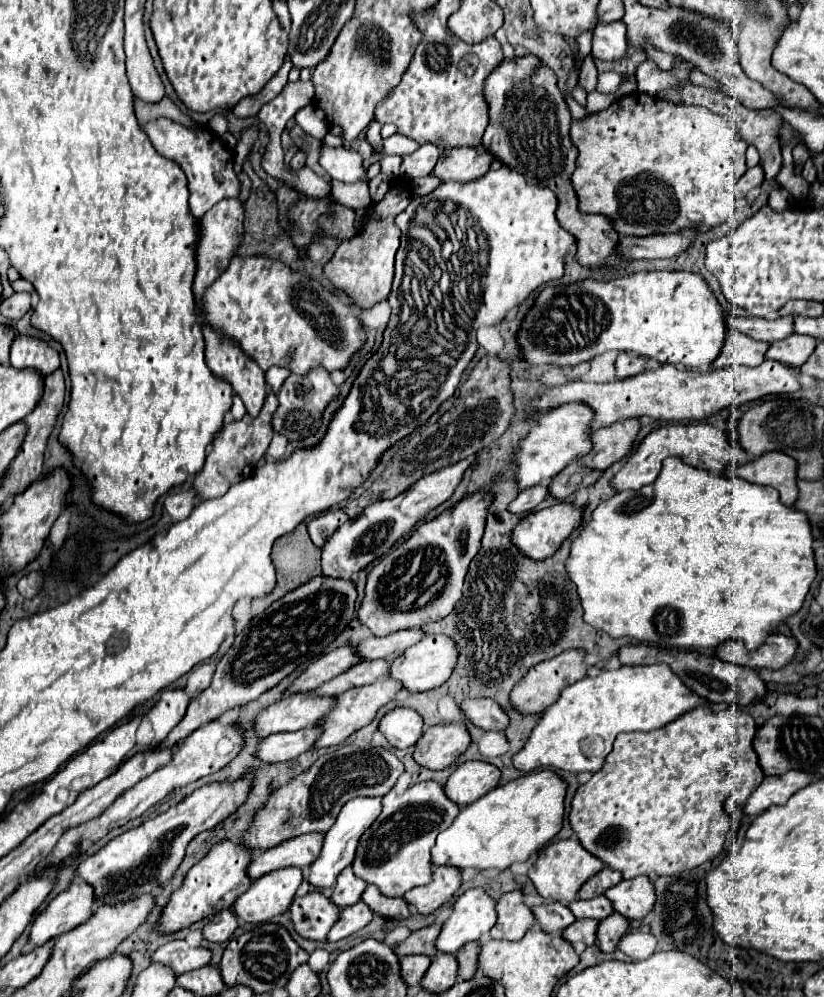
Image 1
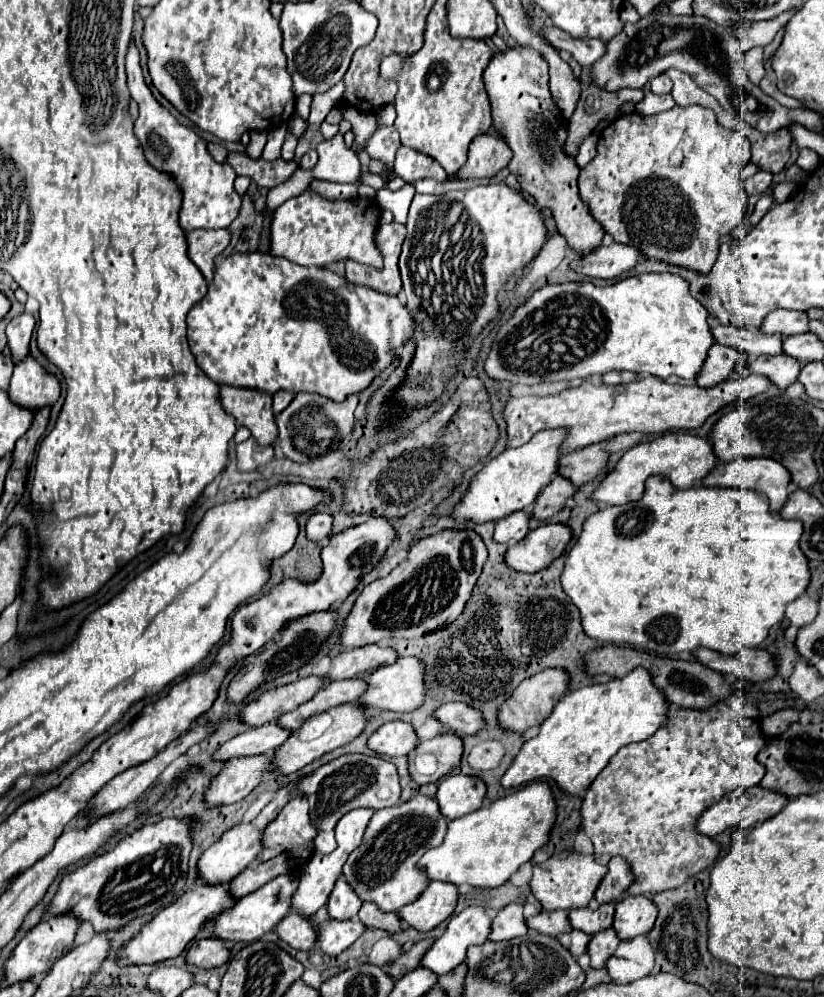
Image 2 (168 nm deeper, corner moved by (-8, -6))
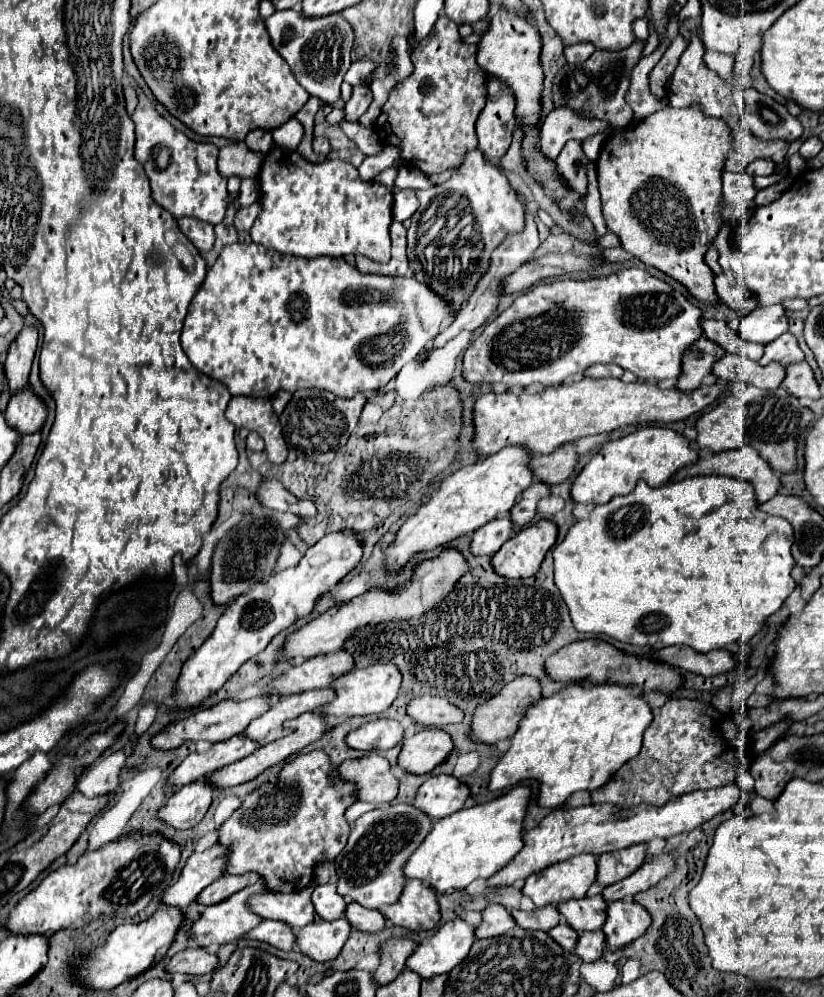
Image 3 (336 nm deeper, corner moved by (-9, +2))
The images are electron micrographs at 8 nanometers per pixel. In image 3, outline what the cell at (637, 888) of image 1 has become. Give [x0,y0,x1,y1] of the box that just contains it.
[602,900,650,950]

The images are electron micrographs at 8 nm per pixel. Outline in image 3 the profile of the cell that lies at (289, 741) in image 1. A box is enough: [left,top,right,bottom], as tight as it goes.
[156,780,216,830]

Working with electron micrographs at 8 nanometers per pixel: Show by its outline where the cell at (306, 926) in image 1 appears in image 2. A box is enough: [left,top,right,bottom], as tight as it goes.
[275,912,317,950]

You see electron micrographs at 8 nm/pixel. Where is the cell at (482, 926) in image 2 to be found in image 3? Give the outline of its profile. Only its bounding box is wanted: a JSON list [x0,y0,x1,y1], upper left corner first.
[406,918,474,980]

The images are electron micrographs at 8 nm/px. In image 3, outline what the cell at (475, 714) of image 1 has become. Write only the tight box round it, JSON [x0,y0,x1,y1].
[406,696,464,728]

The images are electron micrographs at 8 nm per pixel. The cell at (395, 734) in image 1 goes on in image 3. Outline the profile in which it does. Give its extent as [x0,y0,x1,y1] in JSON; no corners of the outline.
[344,718,404,750]

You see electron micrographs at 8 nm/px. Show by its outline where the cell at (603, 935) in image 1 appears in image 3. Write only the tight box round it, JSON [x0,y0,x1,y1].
[576,930,604,962]

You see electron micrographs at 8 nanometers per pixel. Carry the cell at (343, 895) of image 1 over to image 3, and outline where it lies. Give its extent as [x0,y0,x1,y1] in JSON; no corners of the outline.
[312,884,346,920]

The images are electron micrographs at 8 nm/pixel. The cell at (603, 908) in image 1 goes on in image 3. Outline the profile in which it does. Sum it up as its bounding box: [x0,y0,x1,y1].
[558,896,606,932]

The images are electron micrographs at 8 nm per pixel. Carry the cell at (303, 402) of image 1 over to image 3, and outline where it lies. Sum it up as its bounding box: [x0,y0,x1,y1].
[280,390,366,462]

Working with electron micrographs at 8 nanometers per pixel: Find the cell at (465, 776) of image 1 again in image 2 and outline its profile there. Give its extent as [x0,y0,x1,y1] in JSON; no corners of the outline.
[435,774,487,820]

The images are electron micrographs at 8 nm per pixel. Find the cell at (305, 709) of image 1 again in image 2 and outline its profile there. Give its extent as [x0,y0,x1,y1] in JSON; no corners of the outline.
[215,722,291,760]

